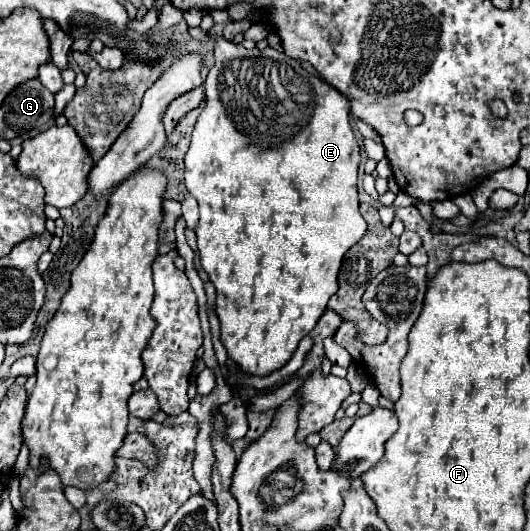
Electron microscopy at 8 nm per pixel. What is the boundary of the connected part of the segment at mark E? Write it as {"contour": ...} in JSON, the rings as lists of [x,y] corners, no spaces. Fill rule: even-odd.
{"contour":[[[223,35],[215,37],[215,65],[211,67],[205,79],[205,107],[195,123],[191,147],[185,155],[185,185],[187,191],[199,201],[201,219],[195,229],[197,233],[197,249],[201,257],[201,265],[209,275],[209,281],[217,289],[217,315],[221,321],[221,341],[227,347],[229,357],[247,373],[251,375],[269,375],[271,371],[281,369],[295,353],[299,341],[317,325],[319,317],[327,309],[327,299],[337,291],[337,273],[343,261],[343,255],[361,241],[367,231],[367,223],[359,213],[359,193],[357,193],[357,169],[361,163],[359,143],[351,129],[351,115],[349,115],[349,99],[339,93],[335,87],[325,83],[323,79],[311,75],[301,67],[299,61],[279,53],[271,47],[259,49],[245,49],[243,45],[235,45],[227,41]],[[253,101],[261,109],[261,121],[267,129],[247,129],[247,107],[251,109]]]}

